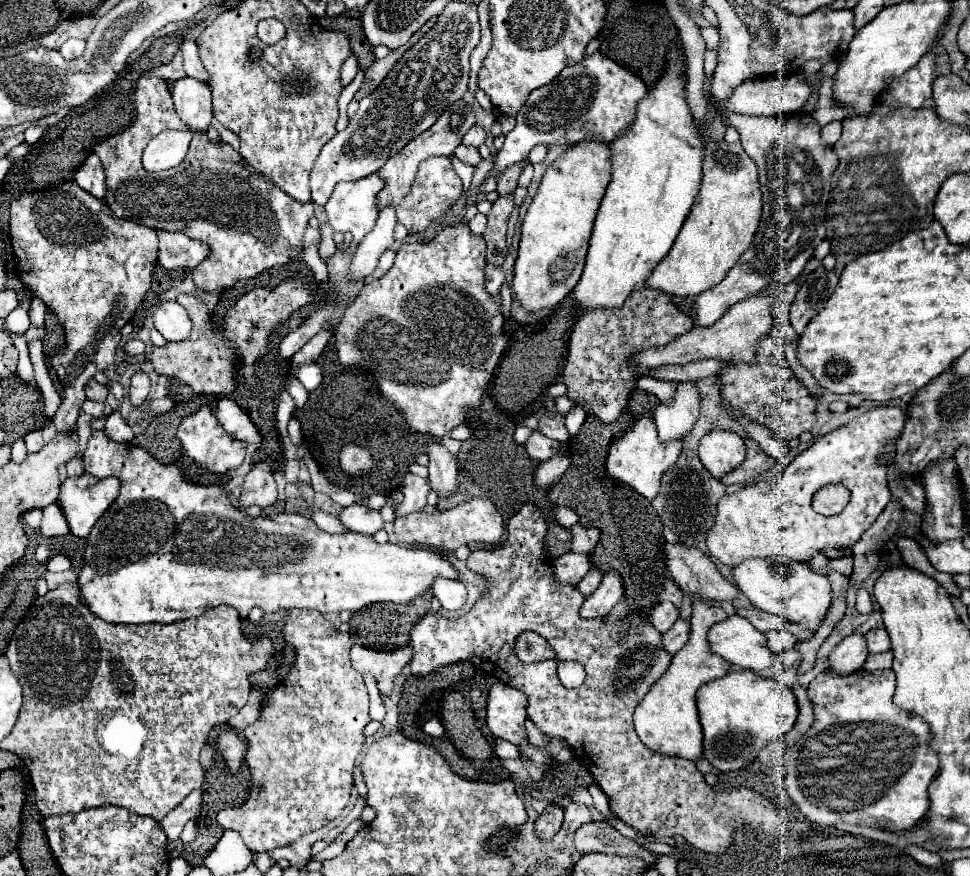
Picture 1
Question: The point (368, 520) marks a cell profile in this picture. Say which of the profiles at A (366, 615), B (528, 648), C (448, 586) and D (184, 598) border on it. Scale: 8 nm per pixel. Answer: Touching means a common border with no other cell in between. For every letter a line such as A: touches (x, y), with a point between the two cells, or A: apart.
A: apart
B: apart
C: apart
D: touches (360, 532)

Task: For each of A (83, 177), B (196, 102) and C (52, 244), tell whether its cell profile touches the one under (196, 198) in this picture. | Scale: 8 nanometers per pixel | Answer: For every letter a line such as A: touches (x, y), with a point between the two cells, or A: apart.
A: touches (103, 171)
B: touches (174, 106)
C: touches (128, 219)

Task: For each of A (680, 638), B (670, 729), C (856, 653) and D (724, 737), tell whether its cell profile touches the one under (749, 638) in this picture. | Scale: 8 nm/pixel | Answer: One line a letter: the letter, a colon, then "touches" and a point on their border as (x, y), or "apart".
A: apart
B: touches (708, 645)
C: apart
D: touches (750, 669)

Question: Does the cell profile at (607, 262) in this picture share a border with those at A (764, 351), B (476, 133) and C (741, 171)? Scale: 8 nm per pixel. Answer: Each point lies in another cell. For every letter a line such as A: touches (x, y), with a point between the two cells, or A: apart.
A: apart
B: apart
C: touches (685, 216)

